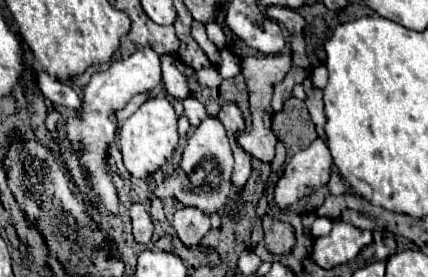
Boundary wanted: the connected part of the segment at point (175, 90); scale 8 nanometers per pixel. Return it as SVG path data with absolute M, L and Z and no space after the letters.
M163 55L161 57L161 67L163 67L163 85L167 95L175 97L175 99L187 99L189 97L189 87L185 77L177 71L177 67L173 65L175 57L173 55Z

